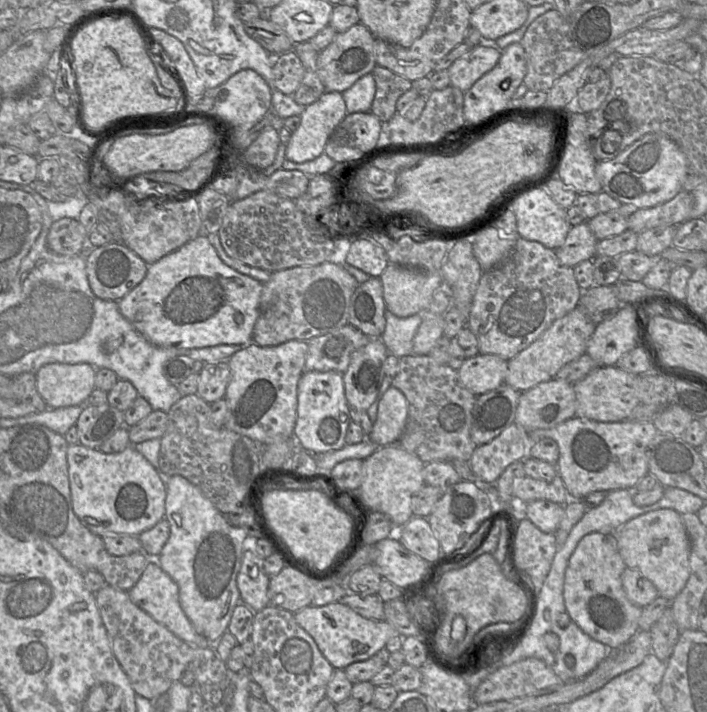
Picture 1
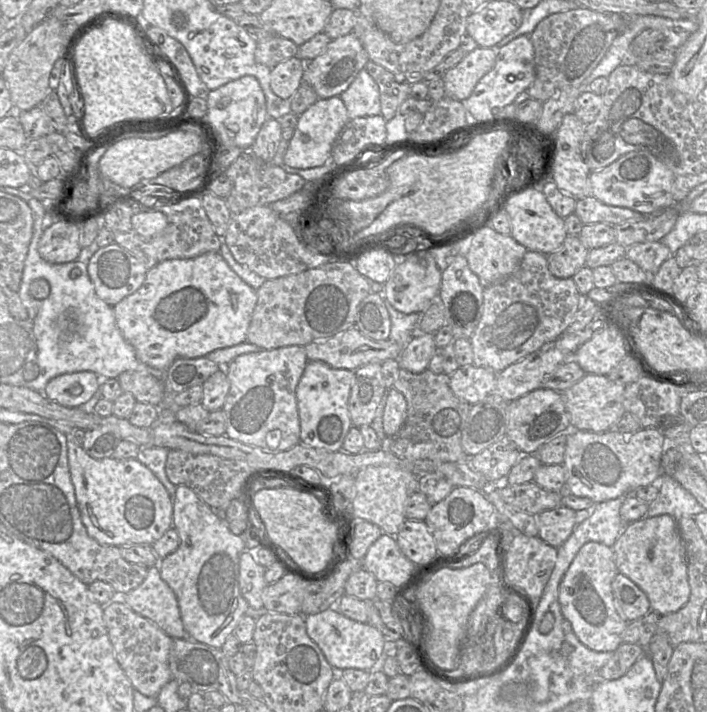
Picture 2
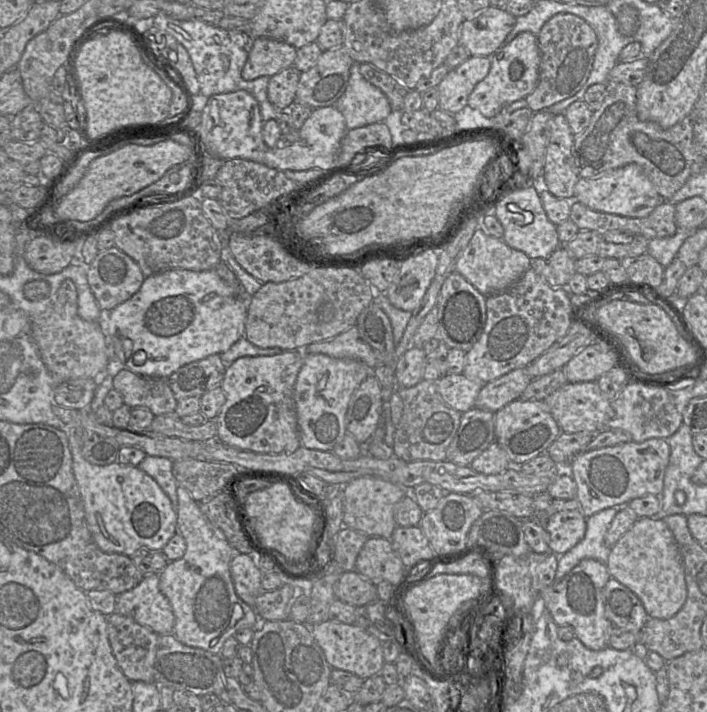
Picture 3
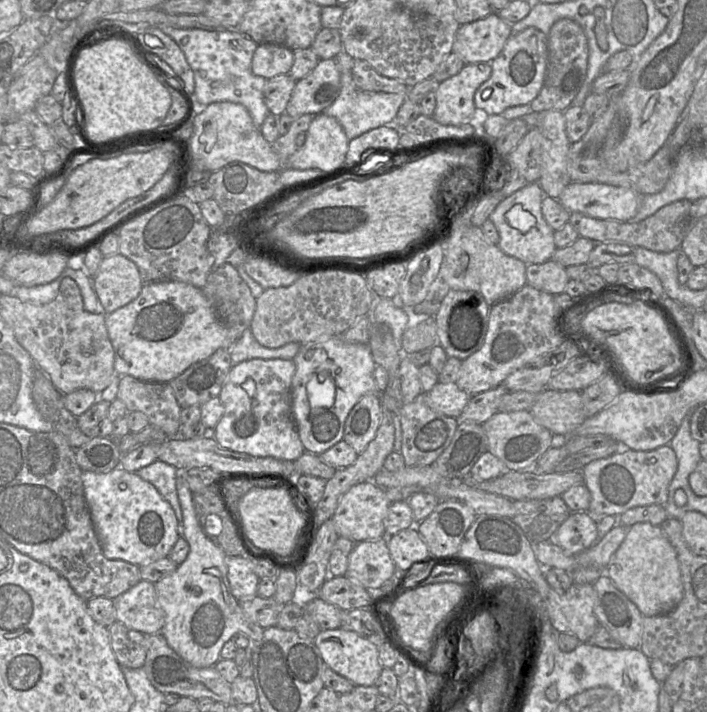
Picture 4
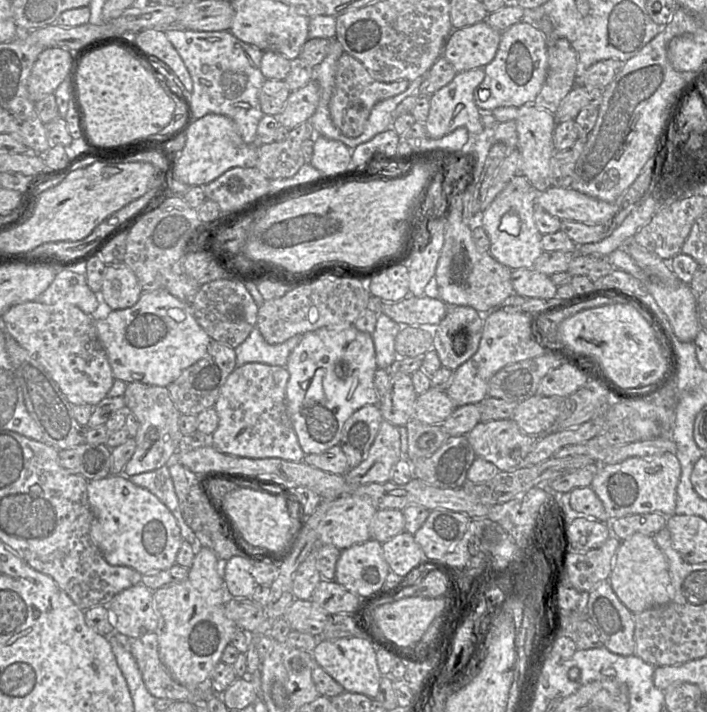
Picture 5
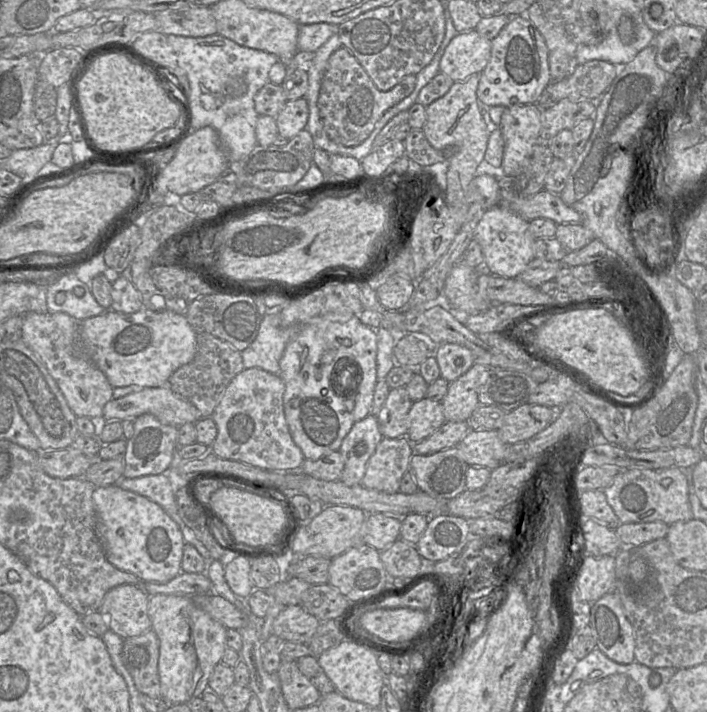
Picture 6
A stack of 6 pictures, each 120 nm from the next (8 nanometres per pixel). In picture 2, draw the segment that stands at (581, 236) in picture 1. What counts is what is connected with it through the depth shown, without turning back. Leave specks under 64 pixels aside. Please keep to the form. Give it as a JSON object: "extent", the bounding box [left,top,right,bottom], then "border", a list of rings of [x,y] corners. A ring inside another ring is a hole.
{"extent":[547,235,587,278],"border":[[[567,235],[561,246],[547,255],[548,269],[556,278],[572,278],[585,266],[587,253],[578,236]]]}

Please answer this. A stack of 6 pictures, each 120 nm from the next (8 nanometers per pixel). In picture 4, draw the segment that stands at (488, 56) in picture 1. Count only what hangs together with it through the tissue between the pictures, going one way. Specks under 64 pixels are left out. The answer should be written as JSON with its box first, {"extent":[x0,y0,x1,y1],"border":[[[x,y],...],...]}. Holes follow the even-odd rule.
{"extent":[433,63,492,126],"border":[[[491,63],[465,64],[459,73],[436,88],[433,118],[441,125],[459,126],[470,123],[475,112],[474,94],[492,72]]]}

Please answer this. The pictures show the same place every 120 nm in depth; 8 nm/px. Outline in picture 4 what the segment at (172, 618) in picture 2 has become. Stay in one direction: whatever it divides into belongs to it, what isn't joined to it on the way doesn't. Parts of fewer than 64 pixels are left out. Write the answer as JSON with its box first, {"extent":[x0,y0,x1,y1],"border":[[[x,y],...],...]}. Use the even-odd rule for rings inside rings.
{"extent":[113,579,165,635],"border":[[[141,579],[113,602],[116,621],[145,635],[161,633],[165,615],[158,604],[154,583]]]}

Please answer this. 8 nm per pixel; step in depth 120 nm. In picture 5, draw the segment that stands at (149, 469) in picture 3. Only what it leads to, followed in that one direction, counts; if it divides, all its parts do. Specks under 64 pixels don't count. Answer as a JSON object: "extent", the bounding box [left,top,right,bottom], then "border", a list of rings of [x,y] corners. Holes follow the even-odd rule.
{"extent":[128,465,184,521],"border":[[[164,465],[156,470],[136,474],[128,478],[135,485],[145,488],[155,495],[167,506],[176,521],[184,520],[168,466]]]}

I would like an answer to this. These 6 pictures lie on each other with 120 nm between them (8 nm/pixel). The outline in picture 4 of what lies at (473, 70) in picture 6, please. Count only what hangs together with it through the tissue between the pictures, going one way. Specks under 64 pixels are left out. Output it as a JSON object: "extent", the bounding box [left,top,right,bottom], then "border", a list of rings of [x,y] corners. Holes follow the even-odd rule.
{"extent":[452,11,512,64],"border":[[[493,11],[485,18],[459,26],[452,46],[465,64],[491,63],[511,35],[512,25]]]}

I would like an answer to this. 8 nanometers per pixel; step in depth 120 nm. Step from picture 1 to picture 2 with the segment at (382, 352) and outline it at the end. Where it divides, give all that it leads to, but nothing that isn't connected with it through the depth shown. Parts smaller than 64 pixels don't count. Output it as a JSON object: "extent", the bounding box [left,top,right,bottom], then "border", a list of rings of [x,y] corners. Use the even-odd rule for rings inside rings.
{"extent":[348,363,386,425],"border":[[[369,363],[354,371],[354,382],[348,401],[352,425],[370,425],[386,390],[381,363]]]}

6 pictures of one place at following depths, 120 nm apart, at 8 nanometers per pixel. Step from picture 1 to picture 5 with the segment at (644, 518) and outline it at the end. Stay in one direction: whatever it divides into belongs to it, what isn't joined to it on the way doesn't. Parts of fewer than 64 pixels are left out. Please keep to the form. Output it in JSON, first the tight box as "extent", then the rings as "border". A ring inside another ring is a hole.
{"extent":[608,533,673,613],"border":[[[634,533],[621,541],[608,580],[618,598],[632,613],[665,605],[673,598],[668,562],[653,535]]]}

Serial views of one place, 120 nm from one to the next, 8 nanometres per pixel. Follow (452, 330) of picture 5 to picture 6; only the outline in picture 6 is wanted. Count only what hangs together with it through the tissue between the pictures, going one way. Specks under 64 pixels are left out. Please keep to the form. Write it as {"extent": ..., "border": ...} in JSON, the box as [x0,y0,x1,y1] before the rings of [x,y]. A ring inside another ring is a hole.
{"extent":[435,343,475,382],"border":[[[456,343],[438,345],[435,358],[440,368],[440,377],[448,382],[453,382],[465,374],[475,363],[471,350]]]}

